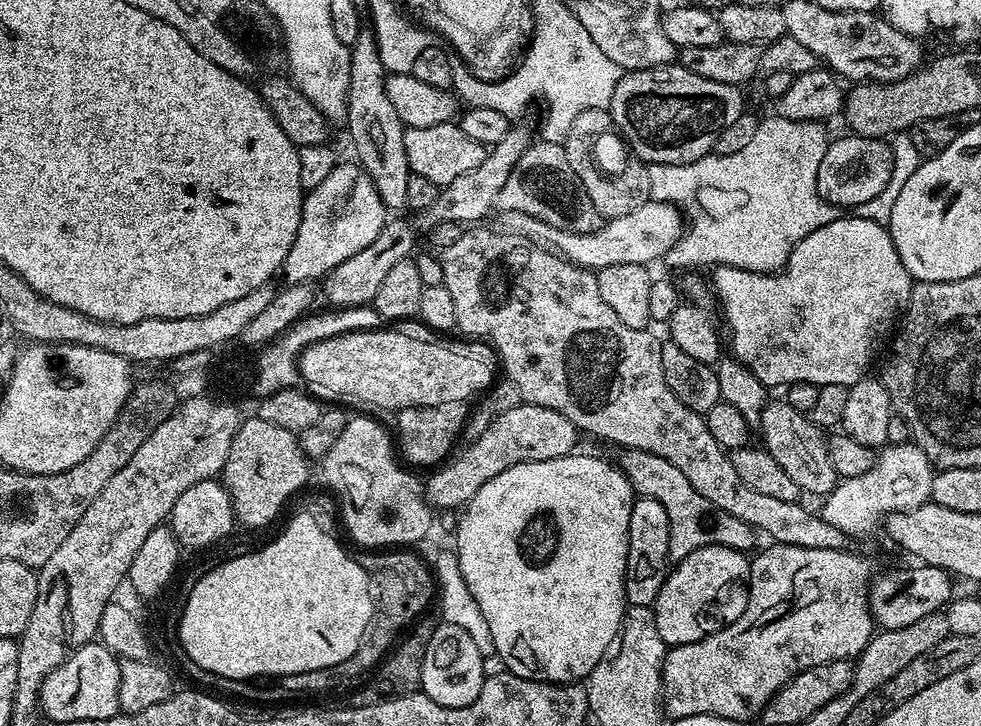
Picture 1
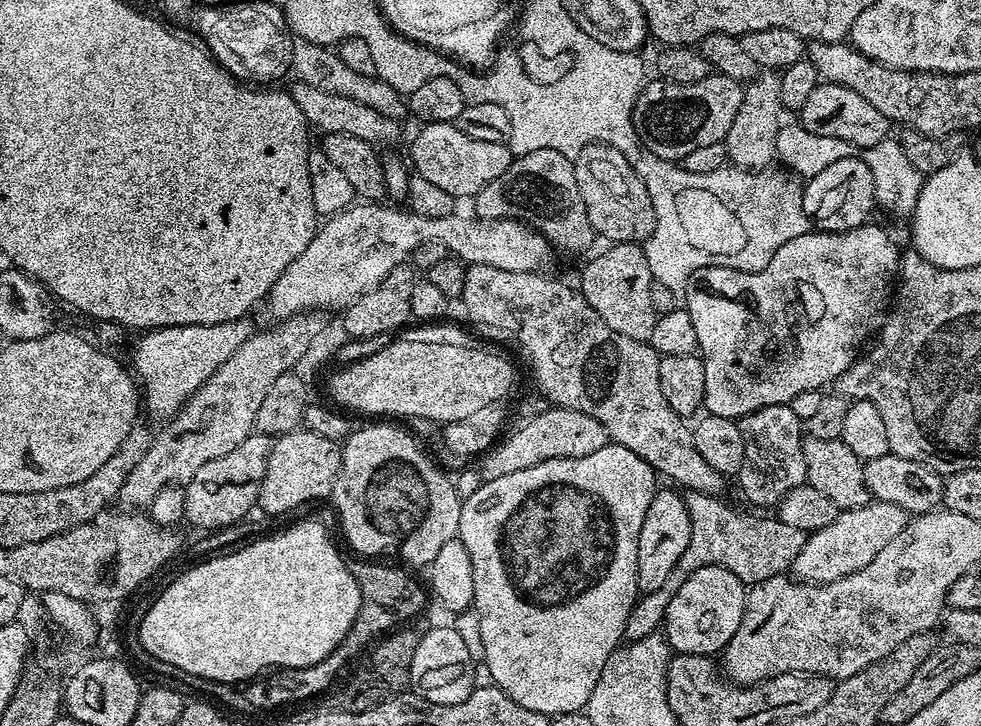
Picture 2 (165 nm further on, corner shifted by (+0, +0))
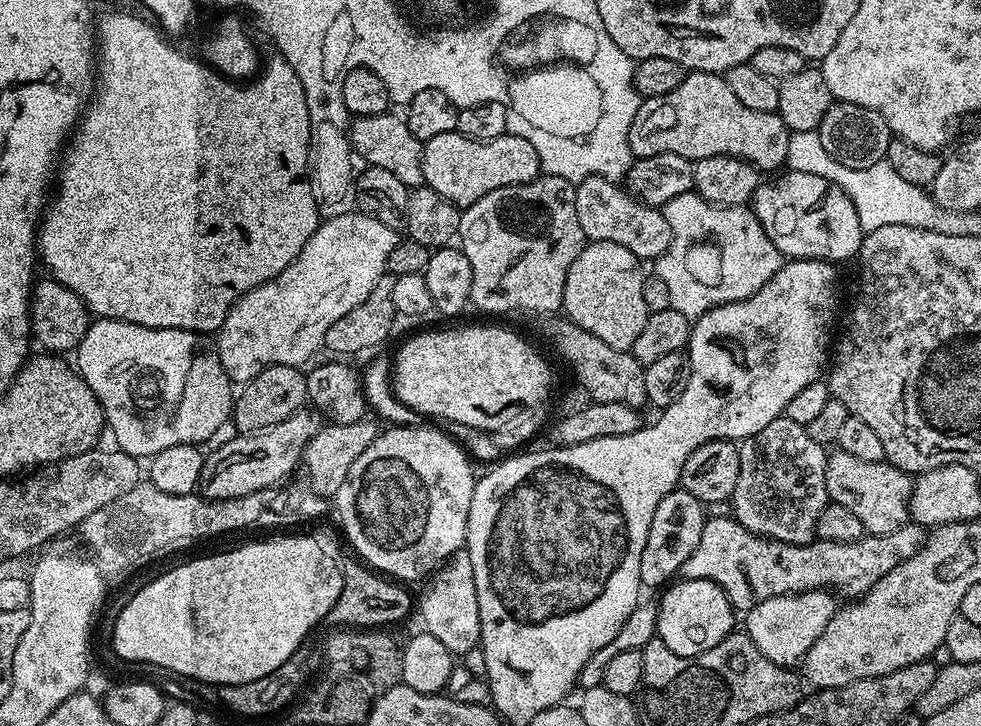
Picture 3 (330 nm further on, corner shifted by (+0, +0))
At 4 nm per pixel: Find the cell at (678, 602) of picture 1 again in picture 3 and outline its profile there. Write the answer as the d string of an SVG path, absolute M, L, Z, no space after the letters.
M680 578L669 583L662 595L656 610L656 634L663 644L674 650L674 654L697 656L710 650L710 646L718 646L718 642L734 630L732 603L714 582Z

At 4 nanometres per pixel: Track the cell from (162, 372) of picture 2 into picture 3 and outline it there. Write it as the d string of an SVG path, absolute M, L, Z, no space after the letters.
M96 318L89 323L82 342L74 349L74 367L98 398L107 431L116 439L115 447L137 458L151 458L170 446L203 445L203 440L210 439L224 423L229 423L234 385L216 349L207 335L198 332Z

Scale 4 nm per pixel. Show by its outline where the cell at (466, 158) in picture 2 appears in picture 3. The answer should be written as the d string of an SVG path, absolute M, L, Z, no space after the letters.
M454 131L423 141L423 146L424 184L438 190L442 198L461 210L478 202L482 194L490 194L490 190L502 190L502 186L518 186L541 175L538 150L534 150L534 146L530 146L530 142L521 136L509 134L490 142L474 142L474 138L466 138L461 132Z

